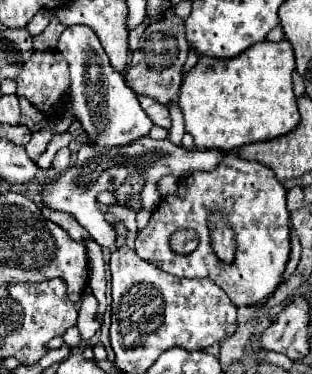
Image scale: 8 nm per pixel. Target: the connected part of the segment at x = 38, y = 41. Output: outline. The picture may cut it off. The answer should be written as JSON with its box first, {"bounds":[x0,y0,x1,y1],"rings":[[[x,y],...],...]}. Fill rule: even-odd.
{"bounds":[33,16,63,50],"rings":[[[53,16],[49,22],[49,26],[45,28],[45,32],[39,36],[33,37],[33,45],[37,50],[52,50],[57,47],[59,34],[63,32],[63,24],[59,22],[57,16]]]}

